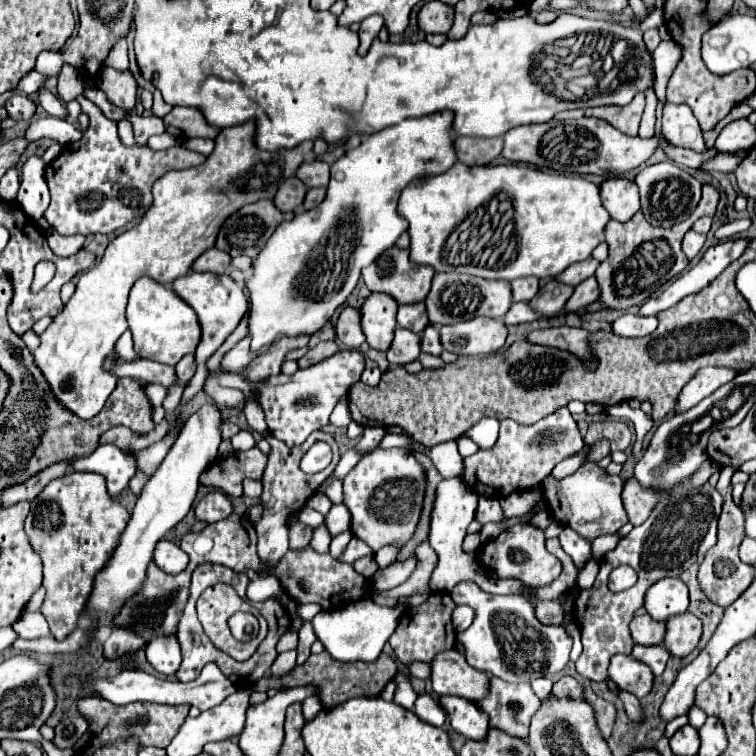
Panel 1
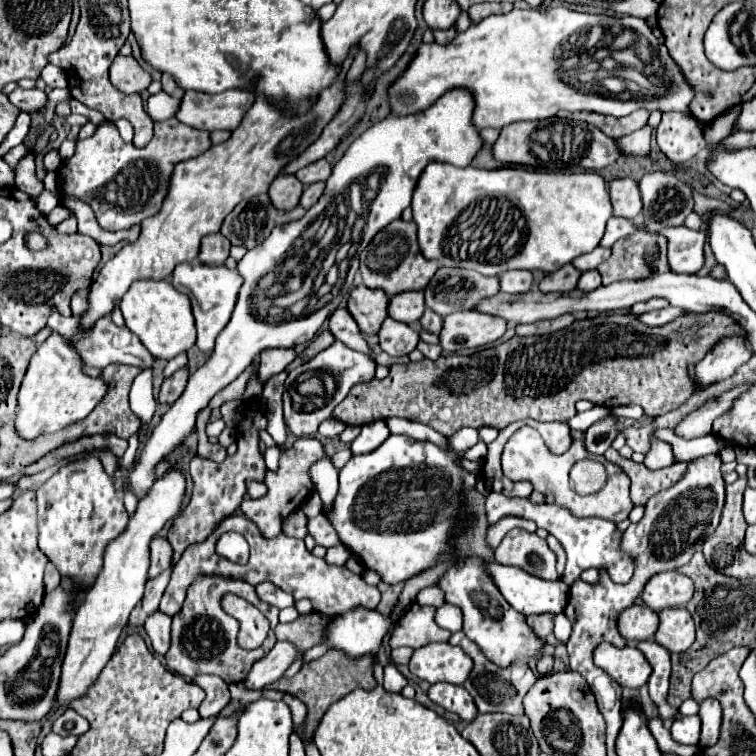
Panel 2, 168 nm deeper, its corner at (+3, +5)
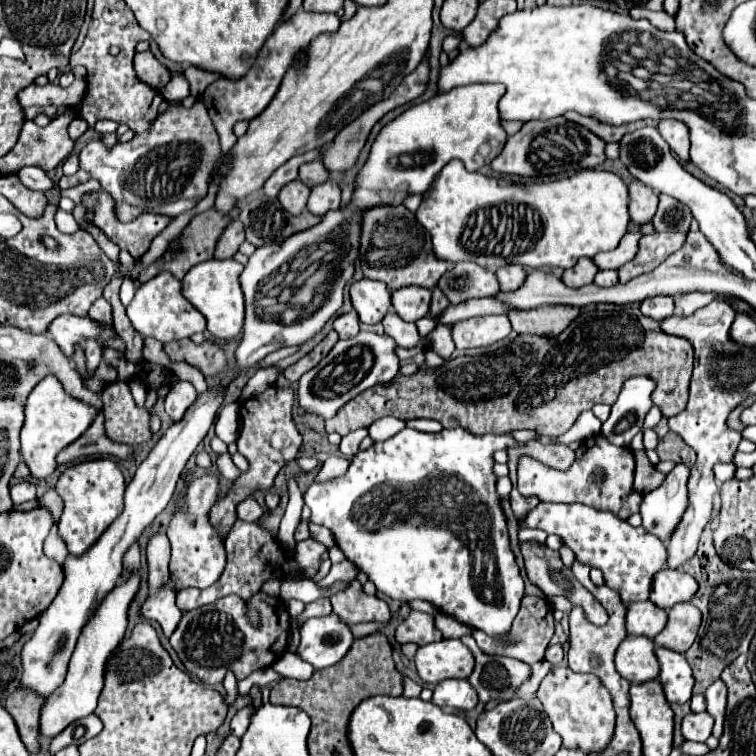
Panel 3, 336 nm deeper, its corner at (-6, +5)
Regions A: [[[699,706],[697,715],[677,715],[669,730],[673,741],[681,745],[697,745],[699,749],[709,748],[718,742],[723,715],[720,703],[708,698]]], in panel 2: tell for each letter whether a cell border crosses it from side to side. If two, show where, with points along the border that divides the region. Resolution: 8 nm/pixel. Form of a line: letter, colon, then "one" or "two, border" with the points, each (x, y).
A: two, border (697, 715), (700, 721), (697, 745)

